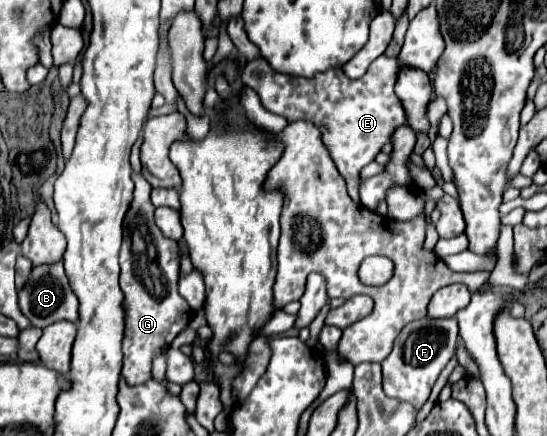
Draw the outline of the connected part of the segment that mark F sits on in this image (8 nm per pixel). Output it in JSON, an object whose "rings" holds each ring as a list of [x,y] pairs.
{"rings":[[[426,316],[422,320],[416,320],[404,326],[402,332],[396,336],[394,350],[386,360],[382,360],[384,394],[400,402],[408,402],[410,406],[420,410],[430,398],[430,392],[438,374],[456,352],[456,342],[458,342],[458,324],[454,322],[454,318]]]}

